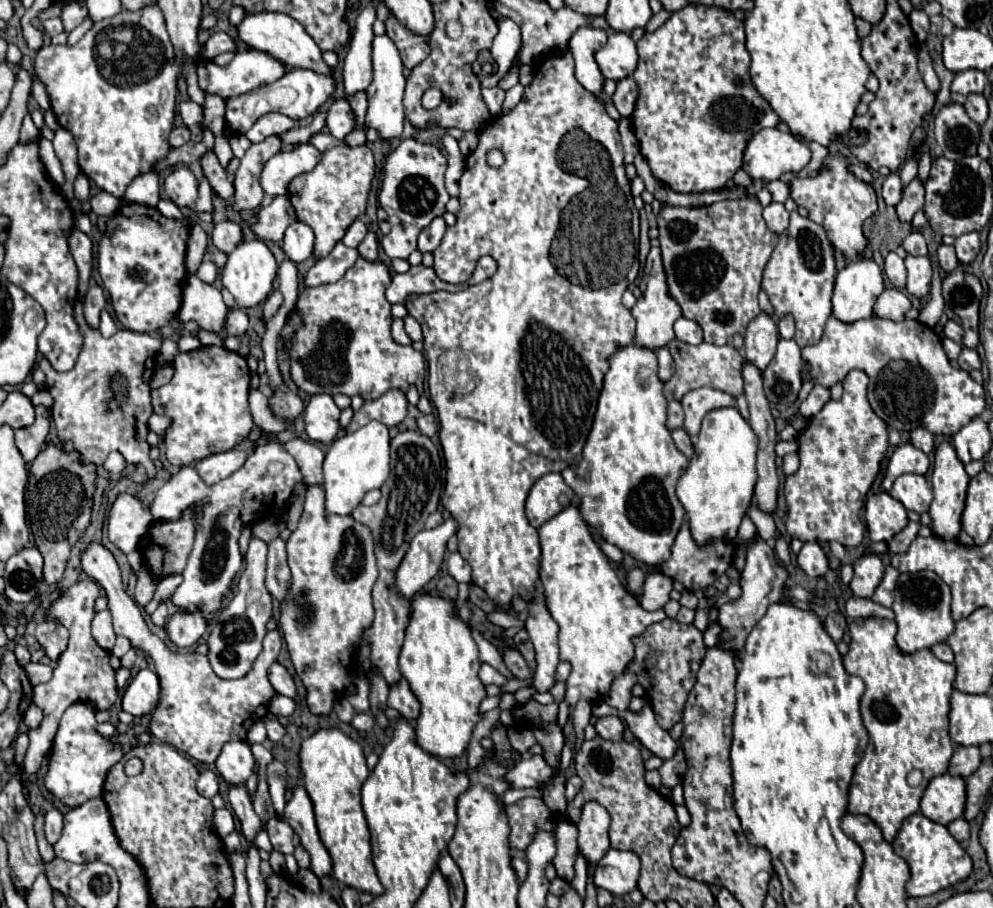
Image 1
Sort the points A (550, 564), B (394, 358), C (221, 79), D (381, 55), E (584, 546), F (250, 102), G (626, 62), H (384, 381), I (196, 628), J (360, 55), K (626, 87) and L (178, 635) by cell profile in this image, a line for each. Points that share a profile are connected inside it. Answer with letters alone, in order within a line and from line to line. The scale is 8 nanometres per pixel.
A E
B H
C
D
F
G
I L
J
K

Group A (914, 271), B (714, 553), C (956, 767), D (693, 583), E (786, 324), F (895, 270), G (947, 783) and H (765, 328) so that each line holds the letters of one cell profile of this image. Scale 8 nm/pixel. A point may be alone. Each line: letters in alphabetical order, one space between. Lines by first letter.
A
B D
C
E
F
G
H

